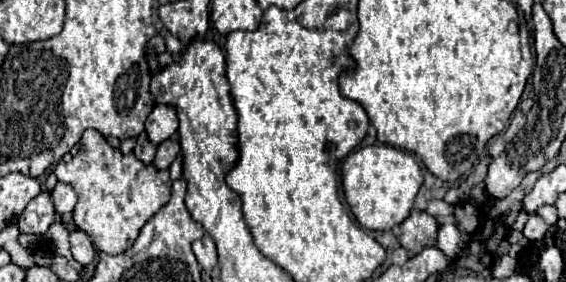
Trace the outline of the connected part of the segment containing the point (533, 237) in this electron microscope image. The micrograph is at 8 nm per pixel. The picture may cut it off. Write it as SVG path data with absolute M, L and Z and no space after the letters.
M531 213L527 225L525 225L525 229L523 229L523 235L525 235L529 241L537 241L537 239L541 239L541 237L545 235L545 231L547 231L547 223L545 223L539 215Z

